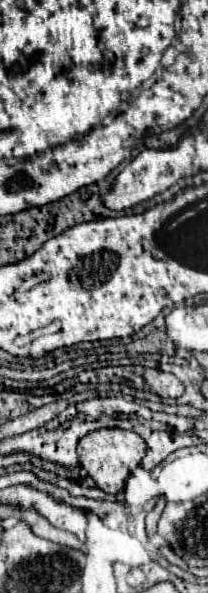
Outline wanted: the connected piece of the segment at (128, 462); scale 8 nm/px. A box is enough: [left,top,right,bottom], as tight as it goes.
[77,428,147,494]

